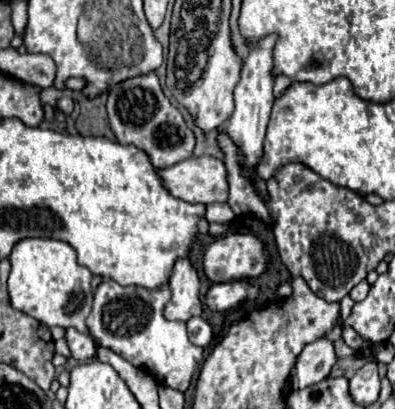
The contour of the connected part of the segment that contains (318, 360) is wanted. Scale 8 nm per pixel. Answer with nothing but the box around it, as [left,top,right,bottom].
[289,338,337,390]

